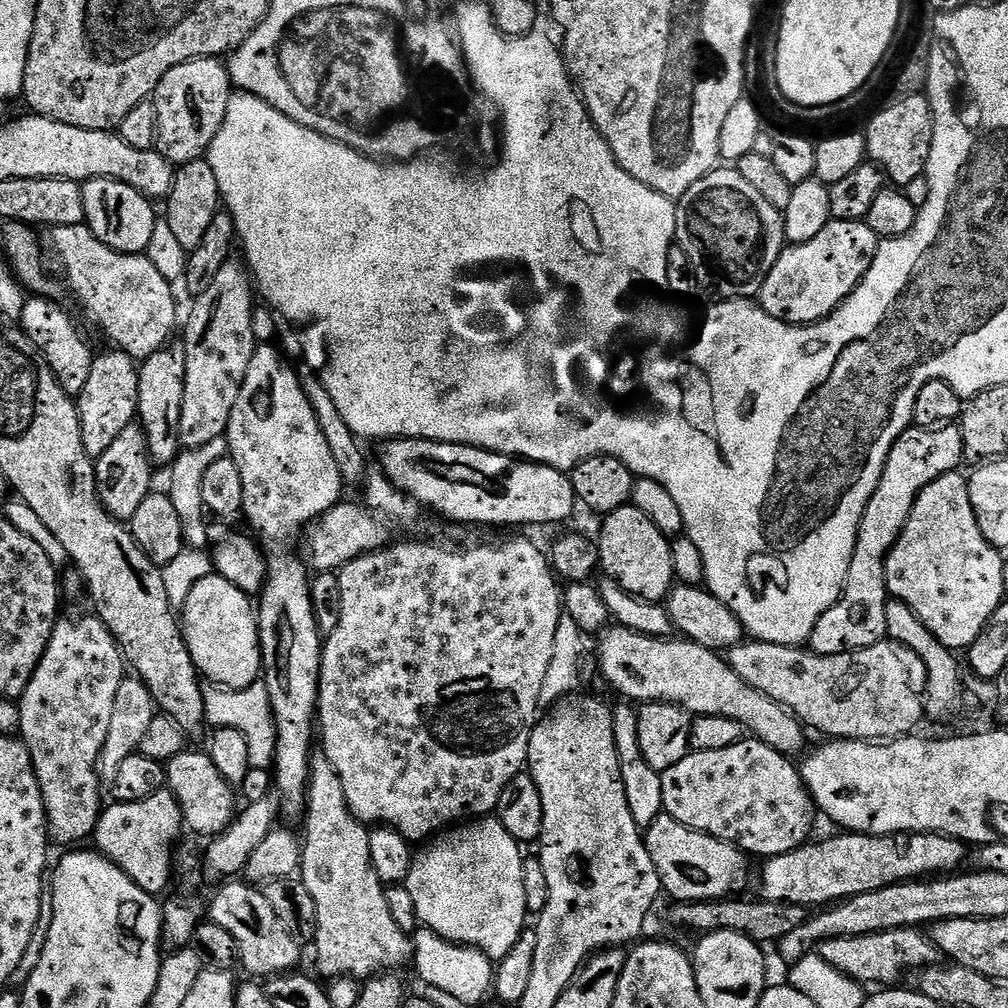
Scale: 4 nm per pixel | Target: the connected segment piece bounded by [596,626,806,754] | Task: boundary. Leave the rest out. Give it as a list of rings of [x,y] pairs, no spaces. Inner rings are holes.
[[[619,626],[609,627],[600,638],[600,649],[596,652],[600,659],[600,672],[614,691],[624,695],[621,697],[632,702],[657,700],[663,704],[677,704],[693,717],[734,718],[734,722],[743,726],[745,733],[774,750],[785,754],[805,751],[806,729],[796,715],[774,702],[774,698],[766,698],[766,694],[742,682],[721,653],[698,646],[692,640],[643,636]]]

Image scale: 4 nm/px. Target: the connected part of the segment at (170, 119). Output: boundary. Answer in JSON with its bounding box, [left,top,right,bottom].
[150,59,234,166]

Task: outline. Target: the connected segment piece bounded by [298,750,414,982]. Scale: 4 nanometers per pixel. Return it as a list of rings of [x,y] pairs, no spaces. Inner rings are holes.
[[[320,750],[313,751],[310,762],[308,794],[306,797],[306,807],[302,813],[302,821],[303,820],[305,833],[303,832],[302,836],[302,851],[300,854],[300,870],[298,876],[299,879],[303,880],[306,890],[310,890],[310,898],[314,898],[314,906],[316,907],[316,939],[314,941],[314,947],[316,947],[316,968],[321,972],[319,975],[321,977],[328,976],[327,978],[350,975],[356,980],[363,982],[377,974],[385,973],[387,970],[400,970],[396,968],[404,968],[407,964],[409,967],[414,960],[412,954],[412,936],[402,931],[398,926],[398,922],[394,922],[394,918],[390,914],[390,906],[386,906],[386,894],[384,893],[386,886],[378,878],[378,874],[374,874],[374,866],[370,862],[369,829],[354,818],[354,814],[346,802],[346,794],[342,791],[342,782],[338,779],[338,770],[334,770],[334,766],[330,766],[330,758],[326,758],[323,751]]]

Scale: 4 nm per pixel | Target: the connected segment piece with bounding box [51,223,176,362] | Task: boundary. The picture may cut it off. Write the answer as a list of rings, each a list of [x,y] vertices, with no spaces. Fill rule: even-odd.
[[[85,223],[61,224],[53,227],[51,232],[52,248],[69,290],[80,299],[89,318],[116,343],[113,345],[119,351],[125,352],[131,360],[142,362],[169,343],[168,335],[176,328],[176,296],[172,293],[173,285],[158,272],[147,254],[116,252],[105,246]]]

